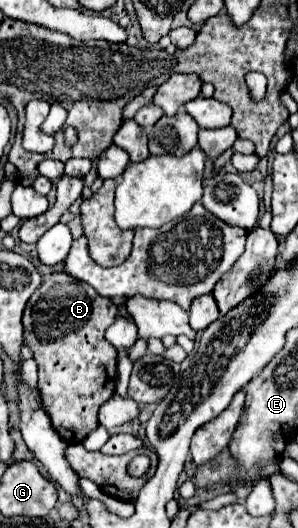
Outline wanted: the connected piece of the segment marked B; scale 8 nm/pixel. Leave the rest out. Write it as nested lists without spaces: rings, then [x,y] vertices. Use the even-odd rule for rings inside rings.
[[[61,270],[45,276],[43,284],[33,292],[23,312],[25,344],[31,348],[39,366],[39,390],[43,408],[51,416],[53,428],[59,432],[59,436],[63,436],[63,440],[69,440],[69,444],[85,440],[85,436],[99,426],[97,410],[115,394],[117,350],[105,340],[105,330],[115,322],[117,312],[119,310],[111,300],[99,296],[89,284],[71,280],[71,276]]]

